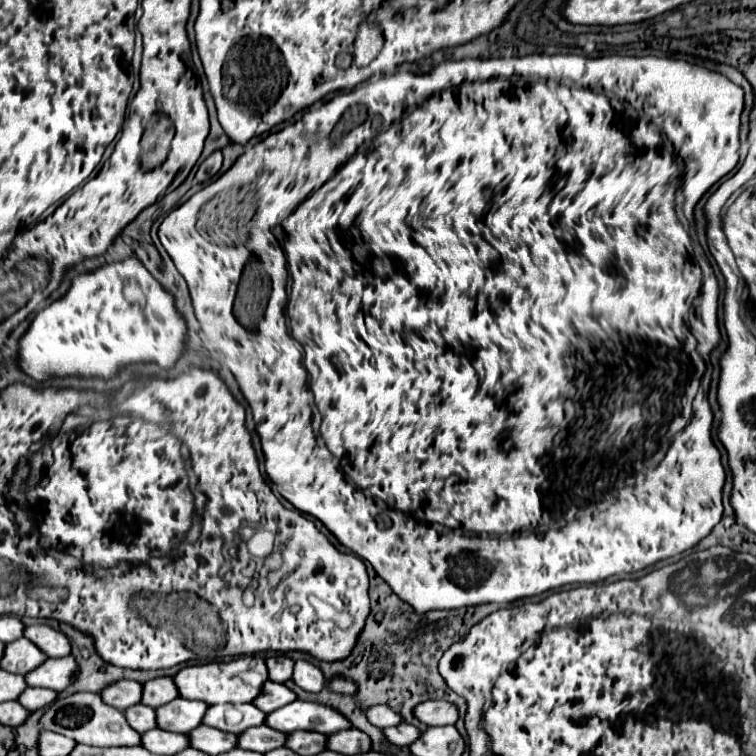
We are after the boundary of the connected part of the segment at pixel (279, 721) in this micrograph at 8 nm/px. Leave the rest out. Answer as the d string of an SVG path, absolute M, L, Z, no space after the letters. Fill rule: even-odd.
M293 701L273 713L267 715L267 727L275 727L277 731L319 731L323 735L331 735L341 729L349 729L351 723L331 707L309 703L309 701Z

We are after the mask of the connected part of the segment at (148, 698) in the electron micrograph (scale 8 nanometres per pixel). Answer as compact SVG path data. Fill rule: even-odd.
M159 677L143 683L143 699L141 703L147 707L159 707L179 697L179 691L173 683L173 677Z

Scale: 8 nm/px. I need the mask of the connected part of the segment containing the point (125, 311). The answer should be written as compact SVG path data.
M125 259L123 263L111 263L95 273L81 275L81 291L69 293L59 301L49 303L37 313L33 325L21 339L21 359L19 365L37 381L50 378L92 378L108 380L117 373L123 363L153 361L163 369L173 367L183 351L183 341L187 333L185 319L175 309L175 299L169 295L139 263L139 259Z

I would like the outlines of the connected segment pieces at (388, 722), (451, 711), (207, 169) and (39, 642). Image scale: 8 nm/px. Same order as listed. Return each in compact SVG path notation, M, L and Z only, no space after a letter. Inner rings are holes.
M373 705L365 711L365 717L371 725L379 727L379 729L385 729L385 727L393 727L393 725L399 725L401 723L401 715L395 713L389 705Z
M425 701L425 703L419 703L413 709L413 715L421 723L425 723L429 727L455 725L455 721L457 721L457 707L451 705L449 701Z
M215 151L213 155L209 155L209 157L199 165L199 169L197 169L197 181L199 181L199 183L205 183L205 181L213 179L213 177L219 173L221 163L223 163L221 151Z
M49 625L25 627L23 637L27 637L31 643L35 643L49 657L65 657L65 655L69 655L69 639L61 631L51 629Z

